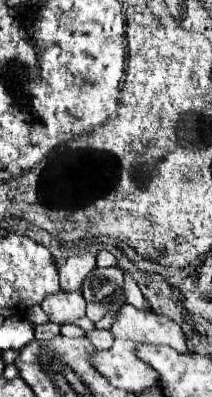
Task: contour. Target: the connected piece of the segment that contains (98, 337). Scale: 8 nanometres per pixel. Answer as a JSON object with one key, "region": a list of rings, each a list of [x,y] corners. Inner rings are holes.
{"region":[[[93,328],[91,332],[85,332],[85,336],[91,340],[95,348],[109,348],[111,346],[111,334],[109,330],[97,330]]]}

